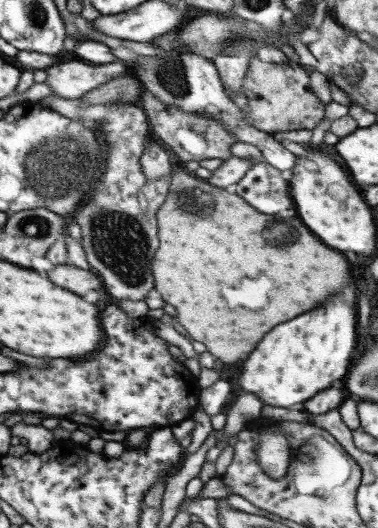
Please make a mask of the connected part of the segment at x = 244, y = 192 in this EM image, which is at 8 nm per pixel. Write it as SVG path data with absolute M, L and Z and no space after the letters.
M260 161L250 166L234 185L234 194L256 211L274 215L292 207L289 189L285 173L268 162Z

